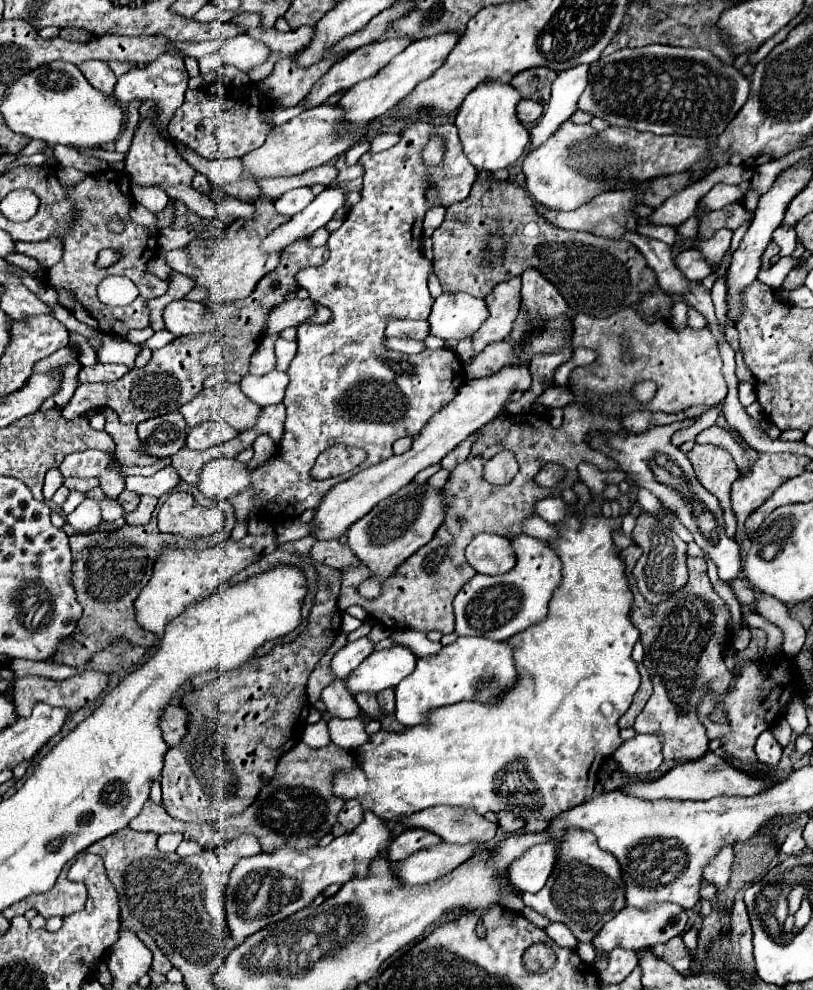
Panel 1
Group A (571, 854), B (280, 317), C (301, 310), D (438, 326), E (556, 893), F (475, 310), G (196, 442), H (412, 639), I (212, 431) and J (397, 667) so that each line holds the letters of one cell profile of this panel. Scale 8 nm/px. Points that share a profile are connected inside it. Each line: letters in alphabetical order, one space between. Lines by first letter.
A E
B C
D F
G I
H
J

